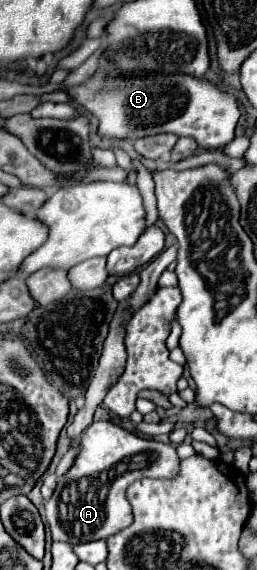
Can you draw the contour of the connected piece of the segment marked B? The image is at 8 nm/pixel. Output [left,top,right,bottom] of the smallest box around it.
[67,69,241,151]

